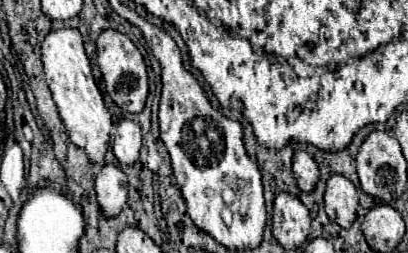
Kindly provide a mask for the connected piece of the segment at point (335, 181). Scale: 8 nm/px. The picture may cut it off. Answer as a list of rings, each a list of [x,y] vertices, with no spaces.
[[[331,175],[325,189],[325,211],[333,223],[349,229],[357,217],[359,193],[343,175]]]

